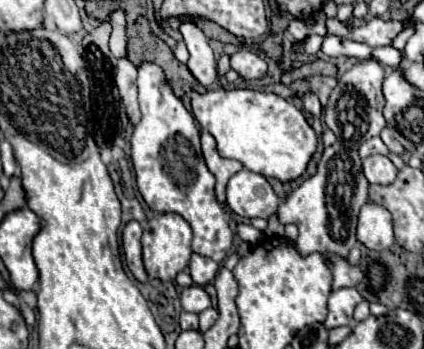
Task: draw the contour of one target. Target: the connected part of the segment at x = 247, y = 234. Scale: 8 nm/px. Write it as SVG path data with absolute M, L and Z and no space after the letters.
M238 223L236 230L244 242L253 242L257 238L257 230L251 224Z

